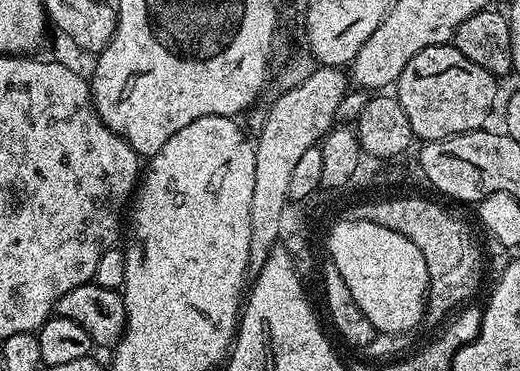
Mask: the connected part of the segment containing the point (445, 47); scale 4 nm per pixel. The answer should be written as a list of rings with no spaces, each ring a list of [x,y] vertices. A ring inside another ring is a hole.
[[[451,43],[430,46],[410,62],[402,70],[394,85],[394,95],[400,101],[402,110],[406,110],[406,118],[410,118],[412,135],[417,141],[445,140],[451,136],[457,136],[463,132],[474,132],[485,127],[488,115],[496,104],[497,77],[491,76],[482,66],[474,66],[466,54],[462,54]]]

